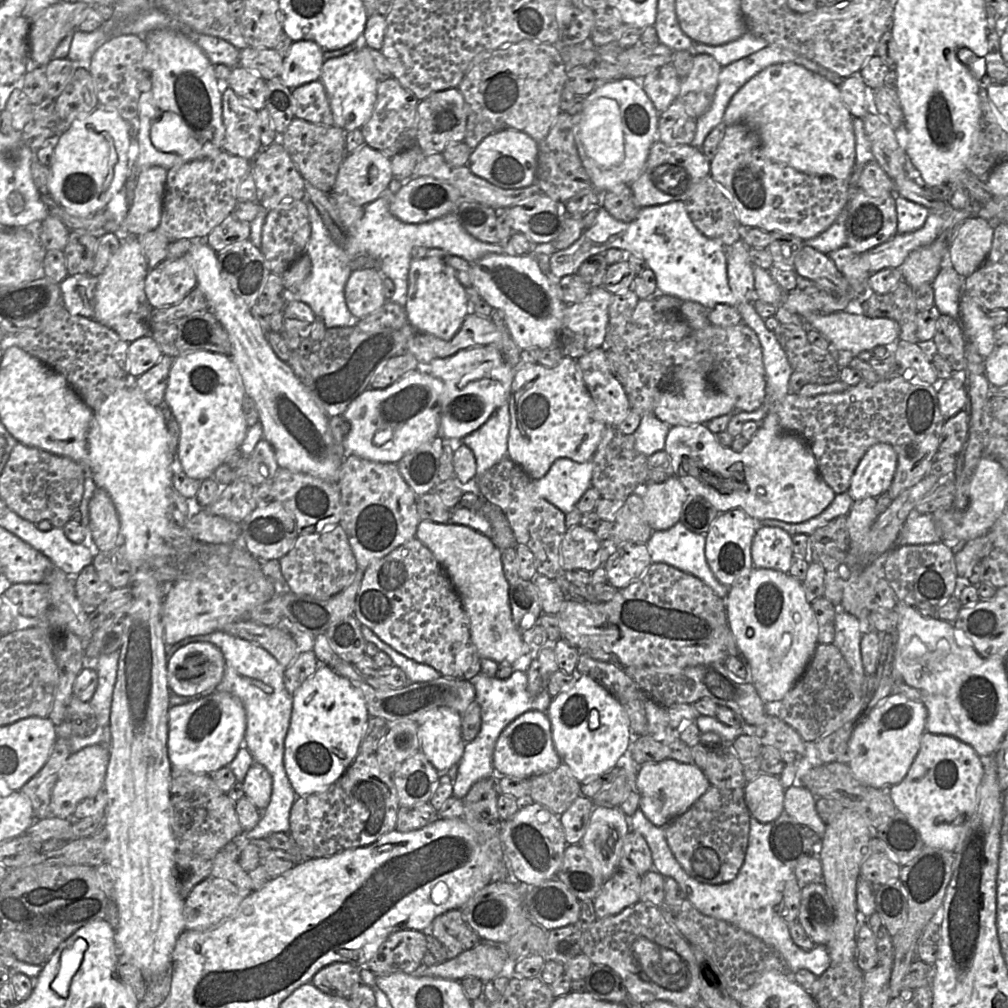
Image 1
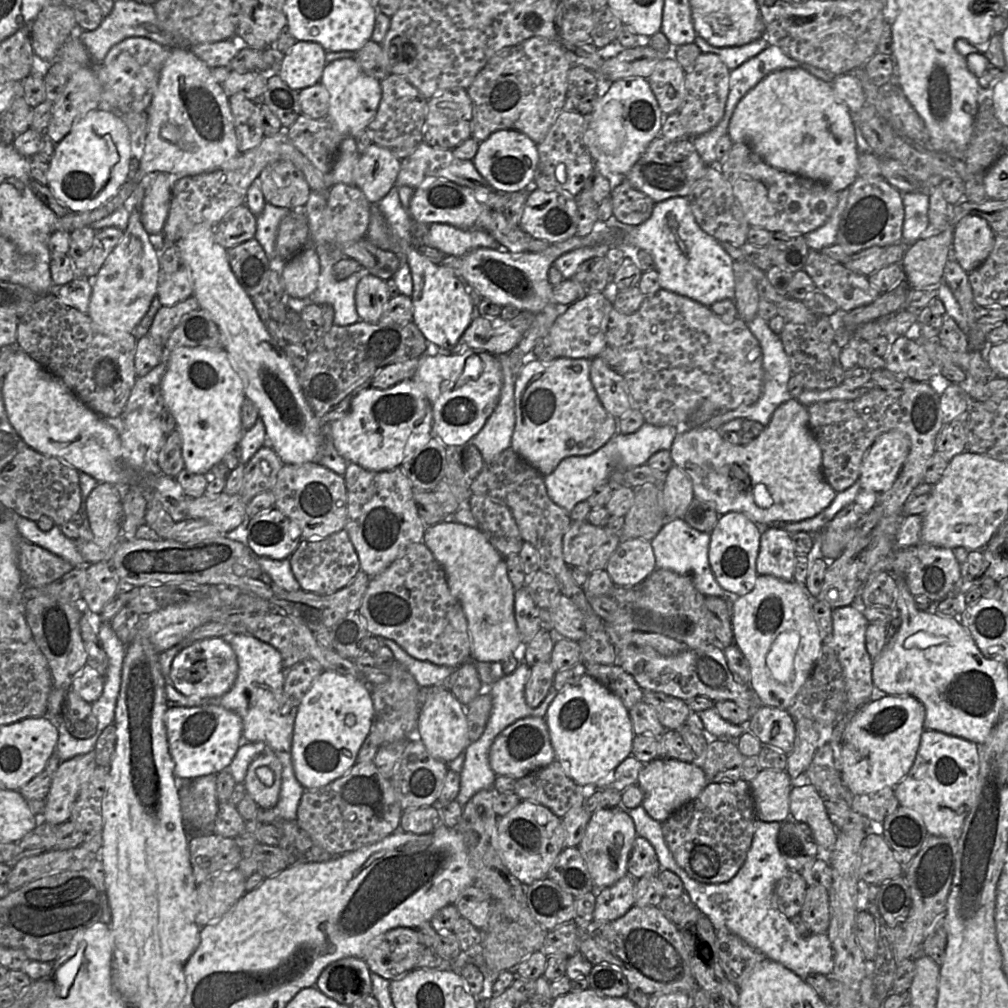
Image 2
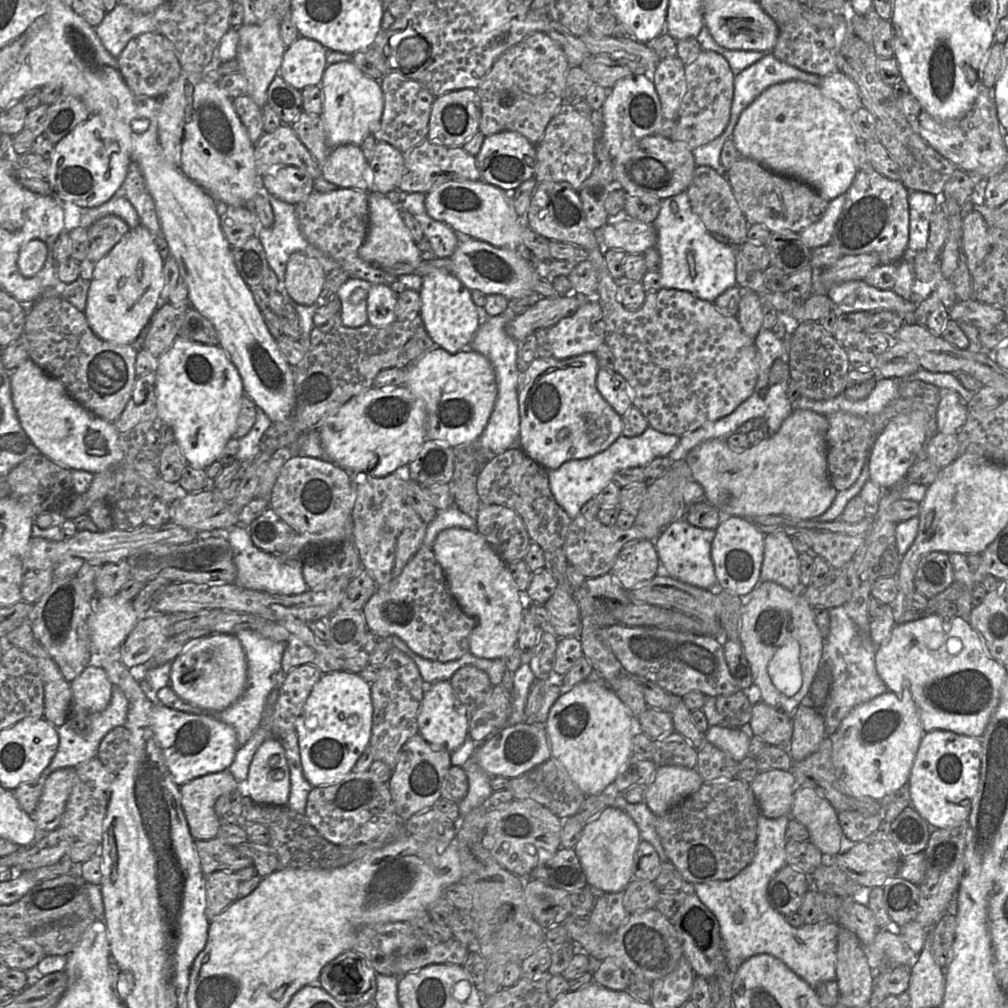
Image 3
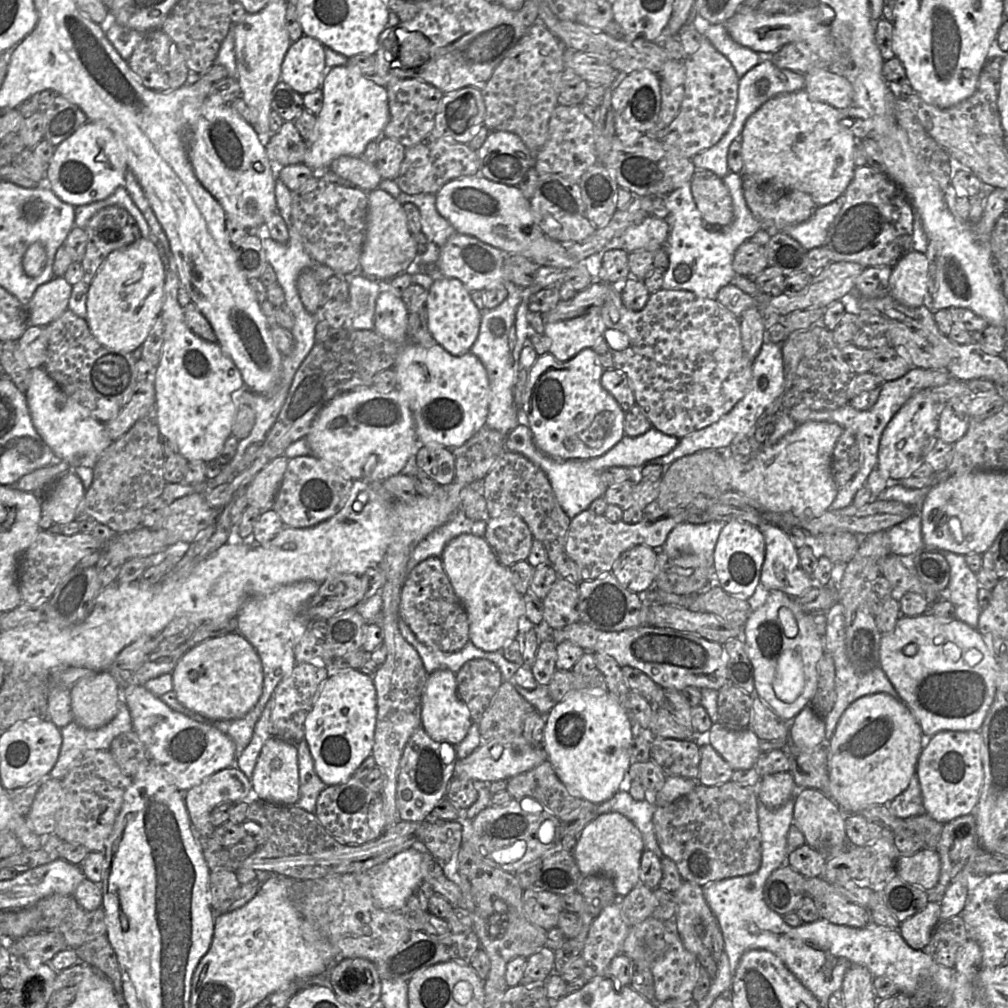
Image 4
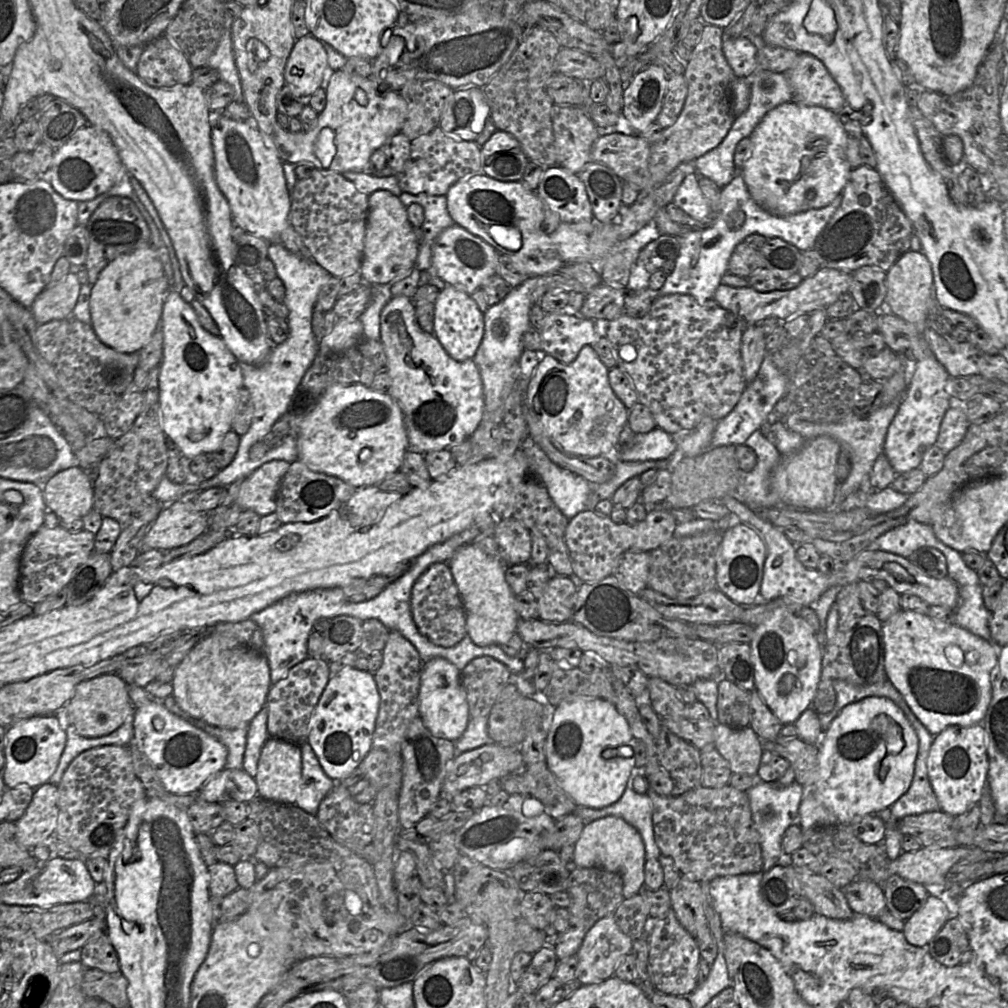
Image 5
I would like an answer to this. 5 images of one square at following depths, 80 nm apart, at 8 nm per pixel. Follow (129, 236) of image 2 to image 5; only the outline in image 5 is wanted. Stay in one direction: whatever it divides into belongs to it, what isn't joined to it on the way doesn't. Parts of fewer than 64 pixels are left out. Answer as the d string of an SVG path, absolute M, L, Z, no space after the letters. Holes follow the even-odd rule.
M150 245L121 254L102 270L91 288L91 327L98 339L109 348L126 354L140 352L160 326L168 292L163 265Z

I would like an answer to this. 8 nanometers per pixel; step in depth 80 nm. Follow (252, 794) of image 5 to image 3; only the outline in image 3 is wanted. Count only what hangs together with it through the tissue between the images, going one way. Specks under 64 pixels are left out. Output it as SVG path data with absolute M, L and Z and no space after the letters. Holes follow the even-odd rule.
M228 769L197 777L180 786L182 808L195 840L209 840L218 835L221 819L215 812L215 803L222 794L241 787Z

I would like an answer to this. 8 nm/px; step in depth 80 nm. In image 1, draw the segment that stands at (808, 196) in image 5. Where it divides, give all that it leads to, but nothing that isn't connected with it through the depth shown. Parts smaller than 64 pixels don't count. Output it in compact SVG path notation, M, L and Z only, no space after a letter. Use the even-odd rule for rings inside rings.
M793 63L771 65L745 83L731 98L722 123L745 123L758 135L766 156L777 163L816 176L848 181L855 165L853 116L842 101L839 86Z

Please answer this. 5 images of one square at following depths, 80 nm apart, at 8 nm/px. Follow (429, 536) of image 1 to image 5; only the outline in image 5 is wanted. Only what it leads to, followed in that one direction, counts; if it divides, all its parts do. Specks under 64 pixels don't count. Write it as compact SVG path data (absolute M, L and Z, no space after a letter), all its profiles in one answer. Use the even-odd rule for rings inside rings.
M467 544L455 552L449 567L463 602L466 631L473 643L480 647L506 644L517 634L520 618L515 610L515 595L505 580L504 562L486 554L476 545Z

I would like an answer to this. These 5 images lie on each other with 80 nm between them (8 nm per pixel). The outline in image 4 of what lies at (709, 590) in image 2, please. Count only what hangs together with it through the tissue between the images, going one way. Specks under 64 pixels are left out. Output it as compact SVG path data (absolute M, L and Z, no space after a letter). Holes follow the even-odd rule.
M718 521L699 525L680 523L671 531L661 550L671 558L691 553L711 559L720 532L726 523Z

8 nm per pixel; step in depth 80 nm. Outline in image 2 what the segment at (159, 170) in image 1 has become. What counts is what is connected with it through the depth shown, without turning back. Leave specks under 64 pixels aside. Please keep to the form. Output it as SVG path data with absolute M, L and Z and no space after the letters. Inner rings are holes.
M153 172L146 175L140 182L139 185L144 188L144 196L140 206L140 219L149 235L156 235L162 232L169 211L172 188L178 178L180 177L169 173Z

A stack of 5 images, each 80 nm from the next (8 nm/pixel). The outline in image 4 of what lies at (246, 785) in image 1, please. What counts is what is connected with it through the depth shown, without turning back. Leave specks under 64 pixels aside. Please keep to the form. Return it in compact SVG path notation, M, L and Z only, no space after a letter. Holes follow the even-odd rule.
M270 736L261 749L250 780L255 798L274 803L294 804L299 794L296 744Z

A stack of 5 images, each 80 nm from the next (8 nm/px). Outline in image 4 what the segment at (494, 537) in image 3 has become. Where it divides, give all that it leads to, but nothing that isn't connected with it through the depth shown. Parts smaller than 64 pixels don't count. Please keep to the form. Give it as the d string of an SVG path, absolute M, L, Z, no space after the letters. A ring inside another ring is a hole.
M516 515L490 517L483 536L498 561L509 568L526 561L531 551L533 535L524 520Z

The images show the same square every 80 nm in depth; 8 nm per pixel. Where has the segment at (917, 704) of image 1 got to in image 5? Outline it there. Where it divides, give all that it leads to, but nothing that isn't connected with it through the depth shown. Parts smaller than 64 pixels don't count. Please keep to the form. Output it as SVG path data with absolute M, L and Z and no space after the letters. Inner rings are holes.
M870 696L844 707L834 719L826 733L823 733L820 745L818 746L819 779L813 789L815 796L825 807L834 813L841 824L851 825L852 823L858 822L864 816L875 815L882 810L890 808L908 791L914 776L915 762L919 749L919 739L903 711L893 701L885 697Z

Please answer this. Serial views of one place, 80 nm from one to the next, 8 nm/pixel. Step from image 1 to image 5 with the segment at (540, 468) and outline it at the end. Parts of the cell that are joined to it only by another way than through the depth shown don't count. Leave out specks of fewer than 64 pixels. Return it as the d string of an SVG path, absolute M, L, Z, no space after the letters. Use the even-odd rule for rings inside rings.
M585 345L577 358L564 364L553 356L541 354L532 377L526 380L524 408L535 413L545 434L564 452L585 457L605 456L613 462L620 461L617 447L628 421L629 410L616 396L608 379L609 368L600 360L592 345Z

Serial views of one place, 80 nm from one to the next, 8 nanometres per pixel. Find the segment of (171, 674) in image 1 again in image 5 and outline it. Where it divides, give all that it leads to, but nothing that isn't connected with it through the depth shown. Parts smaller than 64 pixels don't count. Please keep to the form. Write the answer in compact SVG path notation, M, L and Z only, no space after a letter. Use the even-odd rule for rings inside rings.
M208 634L177 666L172 695L179 707L212 726L234 729L247 725L267 702L272 682L263 653L234 639Z

